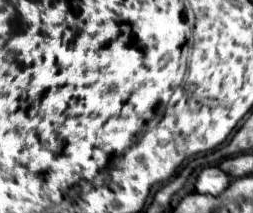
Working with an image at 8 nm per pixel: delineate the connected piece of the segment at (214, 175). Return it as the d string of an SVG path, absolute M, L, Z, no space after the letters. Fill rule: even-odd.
M206 167L196 179L196 191L198 193L210 193L210 195L220 195L228 185L230 177L224 171L218 171L218 167Z

